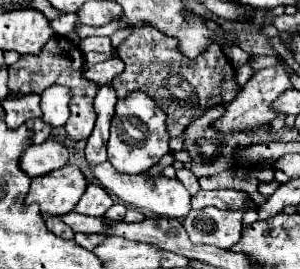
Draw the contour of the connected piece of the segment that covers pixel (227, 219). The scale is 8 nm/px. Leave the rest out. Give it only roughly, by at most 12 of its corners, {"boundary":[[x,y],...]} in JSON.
{"boundary":[[191,211],[193,243],[229,249],[241,239],[241,211]]}

